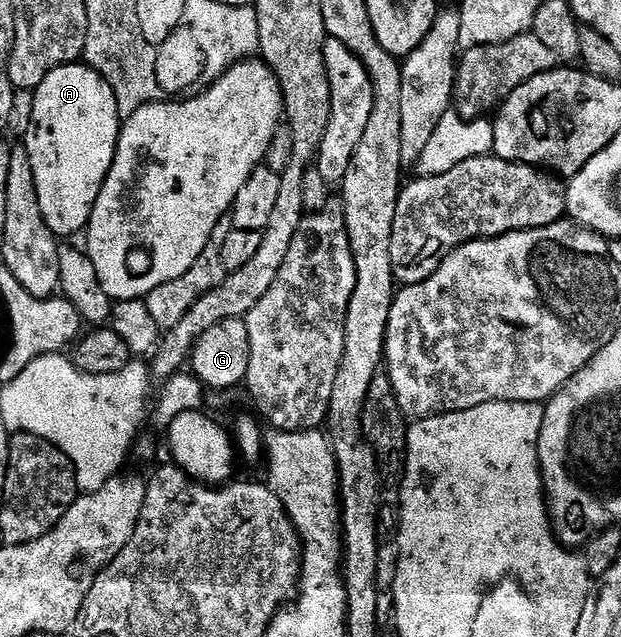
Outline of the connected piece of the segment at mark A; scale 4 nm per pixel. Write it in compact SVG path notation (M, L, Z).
M86 63L62 65L53 71L49 71L49 75L45 75L43 82L33 90L32 97L35 98L31 101L31 126L27 129L25 148L29 155L29 163L33 163L33 179L37 179L37 199L41 203L41 215L45 215L45 223L49 227L49 231L55 234L56 238L71 239L74 233L82 234L86 230L87 224L91 222L91 212L97 203L97 195L101 195L101 187L109 175L109 167L113 167L113 159L117 151L119 131L121 128L117 99L113 95L113 87L109 87L107 80L96 69L91 68Z

